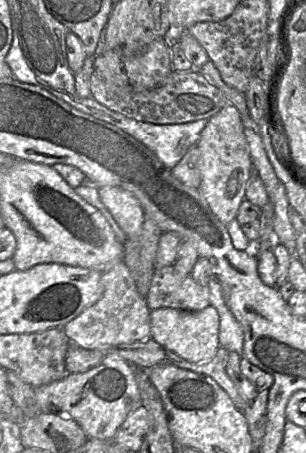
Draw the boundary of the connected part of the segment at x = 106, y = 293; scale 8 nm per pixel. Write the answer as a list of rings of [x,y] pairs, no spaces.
[[[124,260],[117,261],[101,274],[101,298],[62,328],[71,344],[105,353],[113,346],[150,338],[151,312]]]

